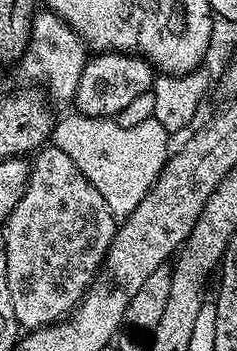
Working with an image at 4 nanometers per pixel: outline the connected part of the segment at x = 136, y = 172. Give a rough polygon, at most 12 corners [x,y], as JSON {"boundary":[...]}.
{"boundary":[[77,111],[51,143],[117,219],[171,154],[155,118],[134,127]]}

